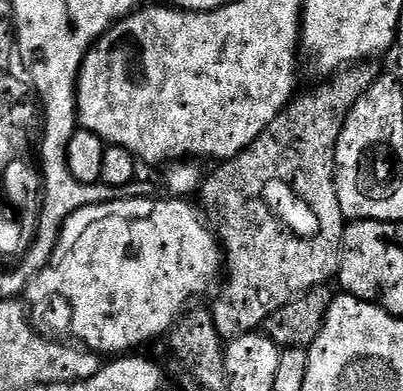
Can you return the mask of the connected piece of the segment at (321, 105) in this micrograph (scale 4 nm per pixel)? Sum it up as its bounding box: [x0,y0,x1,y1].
[201,63,381,338]

